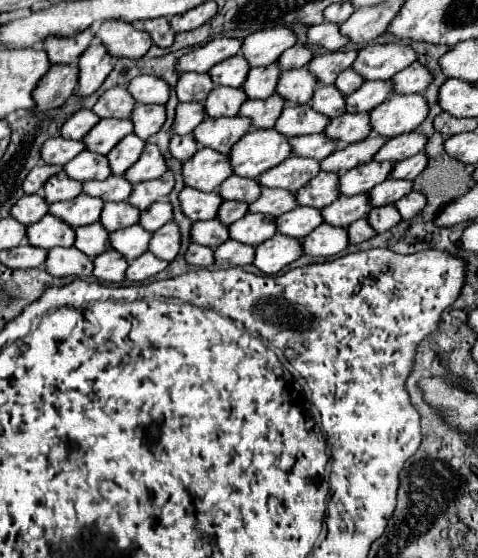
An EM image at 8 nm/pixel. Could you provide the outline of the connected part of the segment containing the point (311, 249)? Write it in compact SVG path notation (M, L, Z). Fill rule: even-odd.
M320 224L306 238L302 238L304 254L308 256L336 256L348 246L348 232L340 226Z

